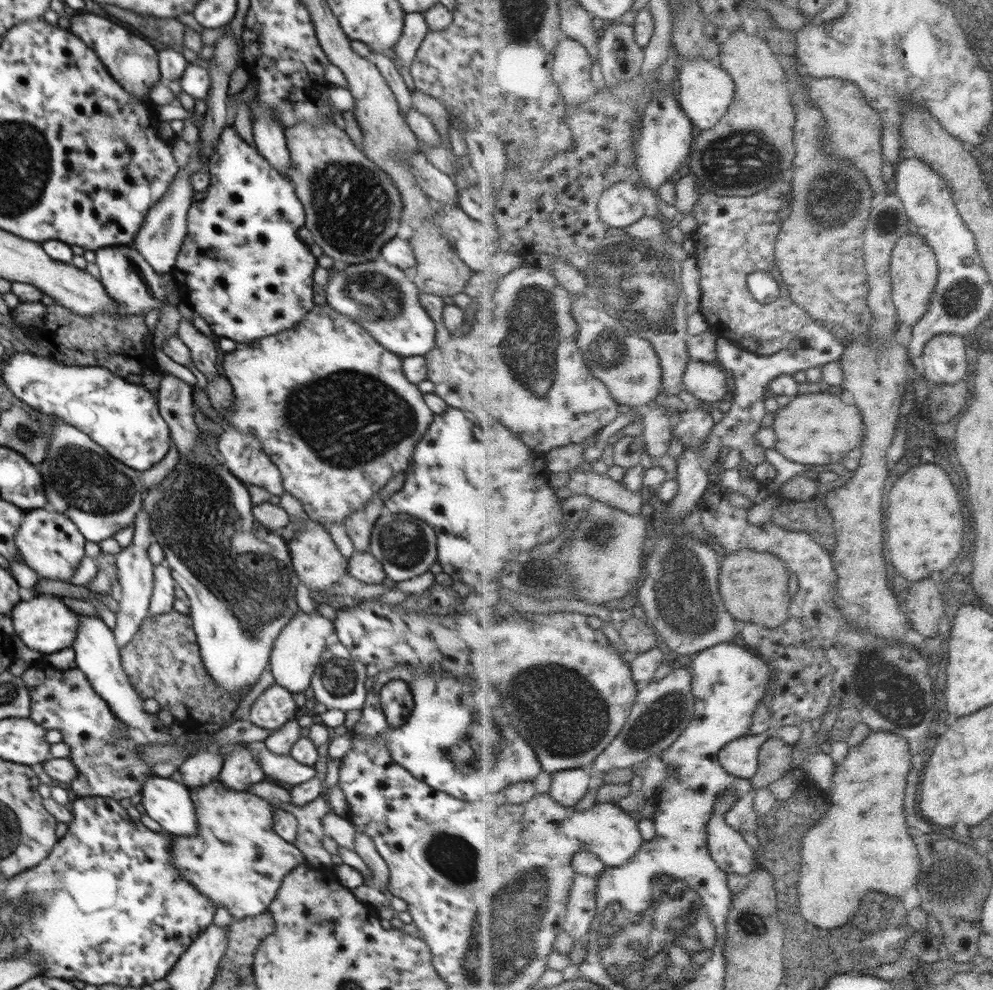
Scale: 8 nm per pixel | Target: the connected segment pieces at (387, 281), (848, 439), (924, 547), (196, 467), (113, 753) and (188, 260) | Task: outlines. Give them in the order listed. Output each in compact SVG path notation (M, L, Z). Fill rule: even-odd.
M369 261L362 264L344 264L336 262L335 273L330 274L328 286L326 286L326 301L332 308L338 310L344 317L355 321L364 328L371 338L398 356L424 356L435 347L435 324L429 314L419 302L419 289L410 282L405 273L396 266L382 261Z
M804 394L796 397L784 409L780 409L774 420L773 428L778 436L776 449L791 461L807 464L832 464L842 460L848 452L855 451L862 443L864 430L864 415L857 404L846 404L838 394Z
M936 464L912 468L890 496L890 556L908 581L924 580L934 570L944 570L962 548L964 518L948 474Z
M197 410L194 416L196 425L200 429L200 434L196 438L196 450L194 450L194 456L192 458L179 458L176 462L176 468L170 472L168 478L164 478L156 488L152 490L146 490L143 496L142 508L148 511L148 517L150 517L150 526L152 526L152 534L156 538L156 543L164 549L164 556L167 560L168 566L172 578L176 580L177 586L181 586L186 592L190 600L190 618L192 619L193 629L197 638L197 642L200 648L200 656L202 662L204 662L204 668L206 672L212 676L212 680L222 688L225 692L240 692L240 690L250 690L260 680L260 676L264 674L264 670L268 669L270 662L270 655L274 640L283 626L296 614L298 611L296 604L296 588L299 583L298 574L296 574L292 566L292 558L290 550L288 550L287 542L276 534L276 531L269 530L264 525L256 525L256 518L252 514L252 498L250 498L250 492L246 488L246 484L241 480L238 480L236 476L232 476L232 473L226 470L223 462L216 462L214 456L210 454L208 450L208 437L212 431L216 431L218 434L222 434L223 429L212 420L208 420L206 416Z
M78 667L60 670L38 670L29 668L21 675L24 685L28 687L30 693L30 718L36 724L48 730L58 730L63 737L63 746L69 749L68 758L74 764L76 770L75 780L70 782L70 788L82 797L100 797L102 799L130 799L140 793L144 784L153 775L153 764L143 760L139 755L142 740L140 737L117 736L115 734L119 718L112 712L110 705L92 688L92 684L87 682L87 676L78 670Z
M226 126L223 129L216 144L216 149L213 150L207 161L211 180L205 191L206 197L200 201L193 201L190 205L187 212L187 233L174 267L174 272L184 274L187 277L187 304L208 323L208 326L212 329L212 334L217 339L223 337L234 340L236 343L246 344L295 328L296 324L299 324L306 317L306 314L314 308L313 273L318 266L318 259L311 254L310 246L304 243L298 235L298 230L305 226L305 212L300 199L295 193L294 185L287 177L280 174L268 160L265 160L257 148L246 143L232 126Z

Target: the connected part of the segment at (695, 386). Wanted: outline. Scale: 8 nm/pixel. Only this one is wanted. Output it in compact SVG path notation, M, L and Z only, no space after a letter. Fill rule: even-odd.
M693 360L685 374L685 388L703 402L723 402L730 396L726 367Z

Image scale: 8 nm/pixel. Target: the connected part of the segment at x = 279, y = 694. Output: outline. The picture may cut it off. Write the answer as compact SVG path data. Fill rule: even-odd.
M278 684L270 685L252 704L248 720L268 731L276 731L295 716L293 692Z

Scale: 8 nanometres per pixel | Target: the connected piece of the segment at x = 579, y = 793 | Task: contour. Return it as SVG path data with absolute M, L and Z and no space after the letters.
M584 768L561 771L553 776L554 783L550 793L559 804L574 808L590 792L592 776Z

